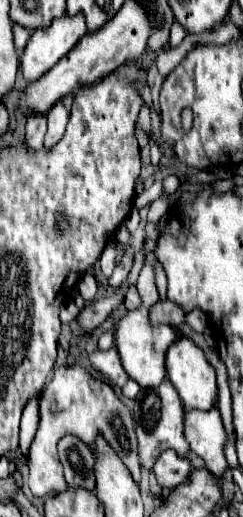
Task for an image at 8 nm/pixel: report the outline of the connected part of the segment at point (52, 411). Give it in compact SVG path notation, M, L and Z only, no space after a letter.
M80 364L56 366L50 380L44 384L40 396L40 422L28 452L30 490L34 496L60 494L68 488L56 452L56 444L60 438L64 438L64 434L72 434L80 438L92 450L96 450L96 436L102 436L112 446L112 450L120 456L120 460L126 464L132 478L140 482L140 464L138 464L132 412L126 408L126 404L114 394L114 390L106 382L96 380Z

